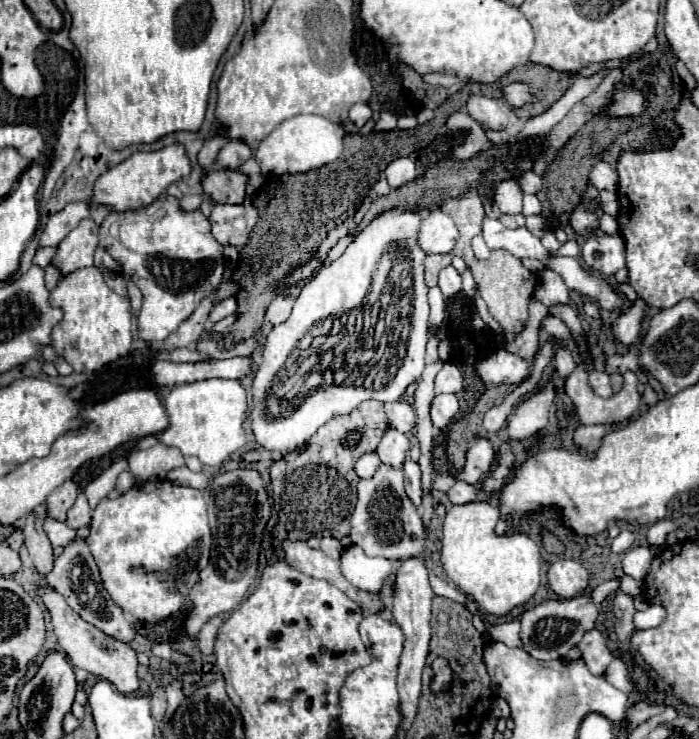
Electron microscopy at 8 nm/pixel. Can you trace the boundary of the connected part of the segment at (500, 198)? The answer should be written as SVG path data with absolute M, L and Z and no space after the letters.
M507 178L501 184L497 184L495 204L499 206L501 214L519 214L521 212L521 200L523 200L523 190L519 186L519 180Z

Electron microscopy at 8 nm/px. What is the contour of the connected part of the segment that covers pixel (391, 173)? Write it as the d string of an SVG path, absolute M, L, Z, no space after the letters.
M397 158L397 160L393 160L385 168L385 178L387 178L387 182L389 182L389 186L393 190L401 188L407 182L413 182L417 178L417 170L415 170L413 160L409 160L409 158Z

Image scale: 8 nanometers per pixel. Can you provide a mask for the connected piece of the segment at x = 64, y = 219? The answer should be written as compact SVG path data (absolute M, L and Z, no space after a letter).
M71 202L63 210L55 212L43 234L41 234L41 246L57 246L69 230L73 230L83 218L87 218L91 212L91 202Z

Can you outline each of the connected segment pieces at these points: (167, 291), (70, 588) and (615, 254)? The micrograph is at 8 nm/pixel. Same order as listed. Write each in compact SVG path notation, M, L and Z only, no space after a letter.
M175 196L157 198L151 206L139 210L109 212L99 230L99 246L119 262L121 272L129 276L143 294L143 306L137 318L137 336L143 342L161 342L171 336L177 326L193 314L199 302L217 290L225 270L223 246L213 238L207 216L203 216L199 208L191 212L183 210Z
M73 540L69 546L65 546L63 554L59 558L55 558L55 566L45 576L45 580L47 580L47 586L57 590L83 620L91 622L93 626L97 626L99 630L103 630L105 634L109 634L121 642L131 642L135 638L135 630L125 620L121 608L109 598L107 590L103 588L97 564L95 564L85 540Z
M603 232L593 234L583 244L583 260L603 276L613 276L625 266L625 246L619 234L607 236Z

